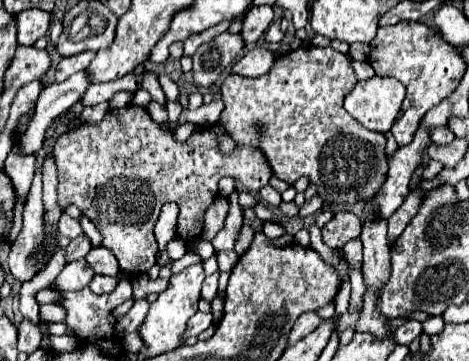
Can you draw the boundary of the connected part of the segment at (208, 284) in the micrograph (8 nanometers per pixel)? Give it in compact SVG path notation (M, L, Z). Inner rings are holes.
M219 272L205 278L205 282L203 282L203 292L201 292L203 300L211 302L211 300L217 296L217 278L219 278Z

